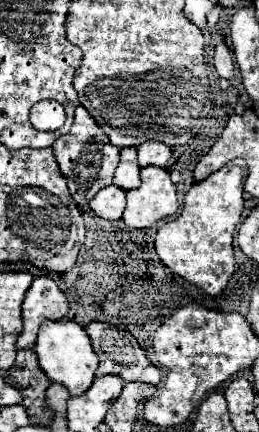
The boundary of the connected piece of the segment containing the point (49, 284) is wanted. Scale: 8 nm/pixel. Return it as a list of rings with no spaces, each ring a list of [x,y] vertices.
[[[39,275],[25,293],[23,301],[23,331],[17,339],[17,349],[35,345],[39,327],[45,319],[61,319],[69,311],[65,293],[53,277]]]

